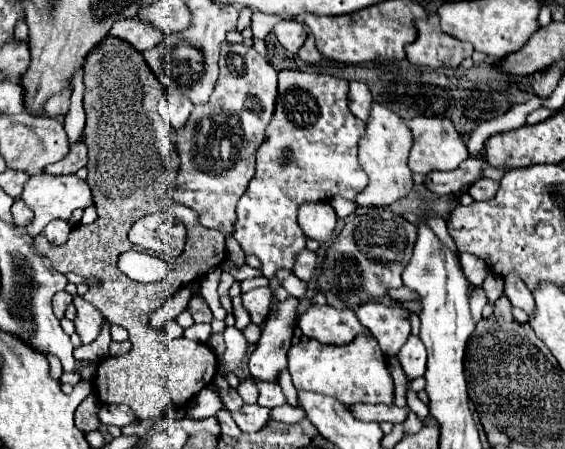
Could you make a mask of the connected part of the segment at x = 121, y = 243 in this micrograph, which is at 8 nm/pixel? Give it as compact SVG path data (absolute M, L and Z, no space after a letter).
M109 36L99 46L95 46L95 50L91 50L91 54L85 60L83 72L85 72L85 78L83 78L85 102L83 104L85 104L85 112L87 112L87 124L85 124L83 136L85 136L85 146L89 150L87 184L93 192L93 202L95 202L99 218L91 226L73 228L69 240L63 246L51 246L45 238L41 238L41 234L39 234L39 238L35 238L35 246L37 246L39 254L47 256L59 272L75 272L83 278L99 278L101 286L89 288L89 292L85 294L85 300L91 302L93 306L97 306L97 310L103 314L105 320L109 320L111 324L123 326L129 332L129 342L133 344L131 352L125 356L109 356L109 358L101 360L101 364L99 364L97 376L93 378L93 388L95 388L97 398L105 404L131 406L139 420L159 422L165 416L165 410L169 406L187 404L191 398L195 398L199 394L199 390L203 390L205 386L211 384L211 380L217 374L217 358L207 344L193 342L187 338L169 338L163 330L151 330L149 328L149 314L153 310L161 308L163 304L167 304L181 286L201 278L209 268L215 268L223 262L225 236L219 234L217 230L207 230L207 228L199 226L199 216L193 210L189 210L187 206L177 204L177 216L183 218L183 224L187 228L187 244L185 244L185 250L181 256L167 260L167 264L169 264L167 276L155 284L141 284L141 282L131 280L129 276L125 276L117 268L119 254L135 248L127 240L127 232L129 232L131 224L135 224L139 218L143 218L147 214L153 214L153 212L159 212L165 208L163 202L165 202L165 196L169 196L169 182L175 178L175 174L179 170L179 156L173 146L173 128L157 112L159 98L163 96L163 86L153 76L153 72L143 62L143 56L137 50L131 50L131 46L127 46L127 42L119 42L117 38Z

